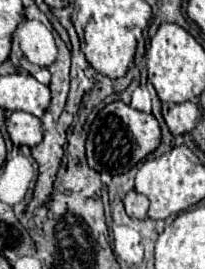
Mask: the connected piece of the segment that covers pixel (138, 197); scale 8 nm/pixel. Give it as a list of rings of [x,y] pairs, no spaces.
[[[131,190],[131,192],[127,192],[123,204],[125,204],[125,210],[127,210],[129,218],[133,218],[133,220],[135,218],[139,218],[139,220],[147,218],[147,210],[149,210],[149,198],[147,196]]]

